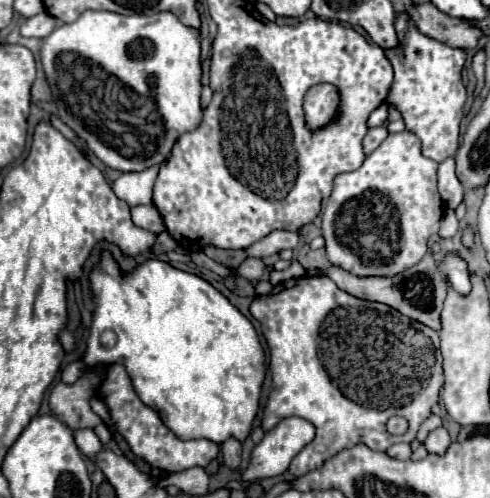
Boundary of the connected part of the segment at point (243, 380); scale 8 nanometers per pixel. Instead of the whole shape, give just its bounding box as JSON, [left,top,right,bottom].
[85,253,265,445]

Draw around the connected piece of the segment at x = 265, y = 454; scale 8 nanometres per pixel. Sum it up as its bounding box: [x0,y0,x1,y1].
[242,419,315,482]

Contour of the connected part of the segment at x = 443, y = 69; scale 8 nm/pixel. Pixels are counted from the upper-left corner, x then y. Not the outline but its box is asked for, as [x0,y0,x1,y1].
[385,13,467,163]

